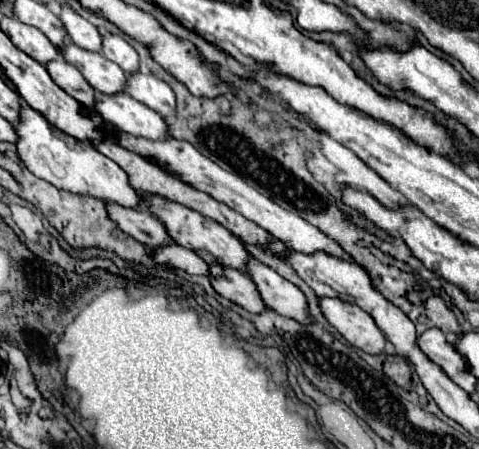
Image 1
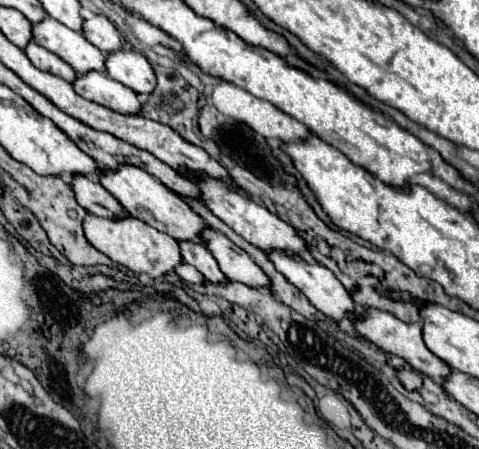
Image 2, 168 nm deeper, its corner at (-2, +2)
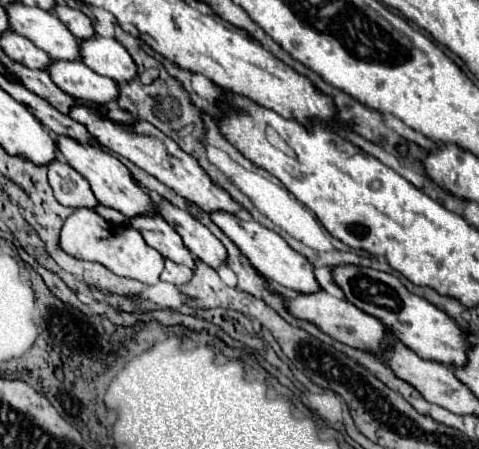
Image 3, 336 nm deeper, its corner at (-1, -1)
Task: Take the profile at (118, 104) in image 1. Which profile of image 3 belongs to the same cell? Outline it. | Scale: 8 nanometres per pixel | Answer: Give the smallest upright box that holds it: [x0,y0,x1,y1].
[48,60,118,104]

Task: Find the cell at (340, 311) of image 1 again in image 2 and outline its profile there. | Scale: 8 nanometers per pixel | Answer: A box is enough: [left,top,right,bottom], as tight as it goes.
[265,249,357,321]

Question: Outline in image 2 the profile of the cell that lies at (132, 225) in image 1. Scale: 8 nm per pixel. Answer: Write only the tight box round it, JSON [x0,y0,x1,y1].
[71,175,127,217]

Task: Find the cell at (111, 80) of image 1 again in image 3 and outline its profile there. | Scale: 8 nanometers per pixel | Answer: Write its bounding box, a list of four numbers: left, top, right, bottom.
[6,2,82,60]

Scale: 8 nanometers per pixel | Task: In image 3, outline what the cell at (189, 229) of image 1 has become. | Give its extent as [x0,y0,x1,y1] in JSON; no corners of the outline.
[56,136,158,218]

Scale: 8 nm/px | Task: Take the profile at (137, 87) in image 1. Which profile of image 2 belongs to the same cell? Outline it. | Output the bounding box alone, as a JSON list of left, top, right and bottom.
[105,49,155,93]

